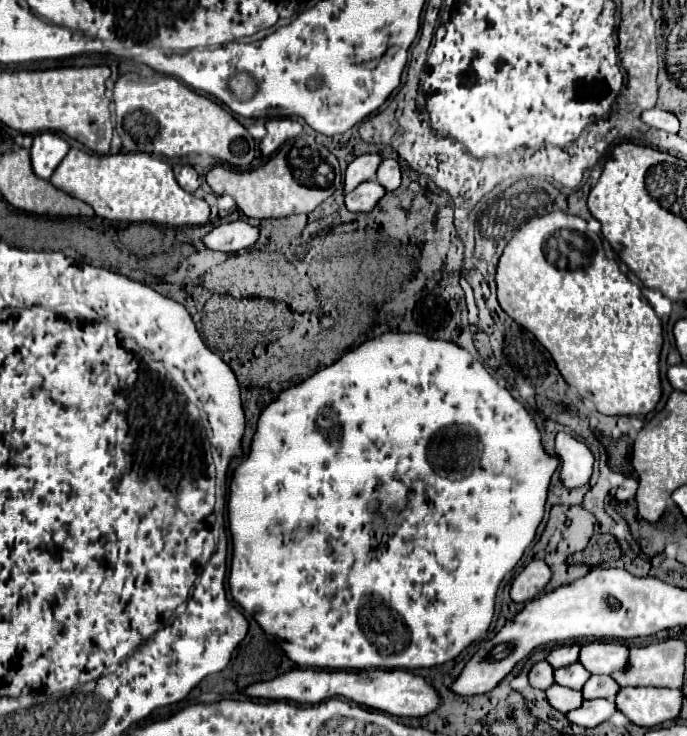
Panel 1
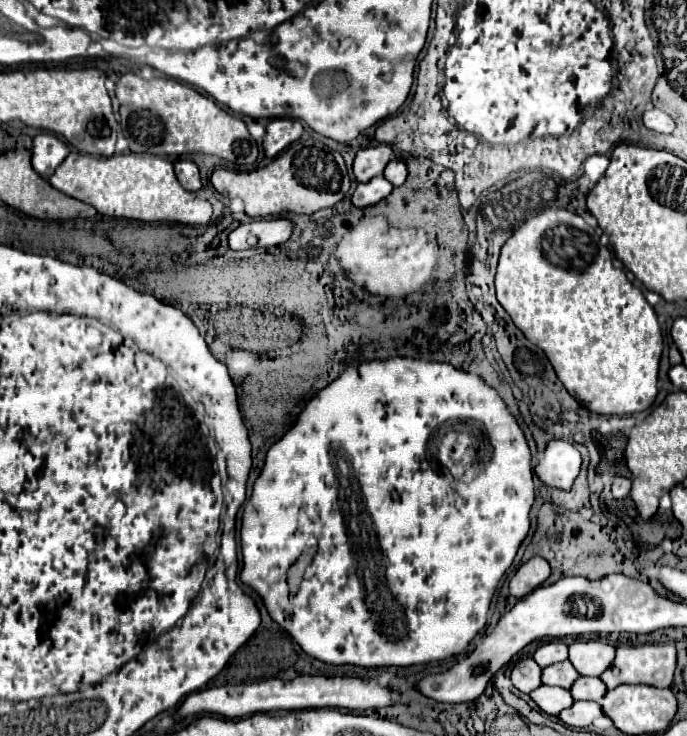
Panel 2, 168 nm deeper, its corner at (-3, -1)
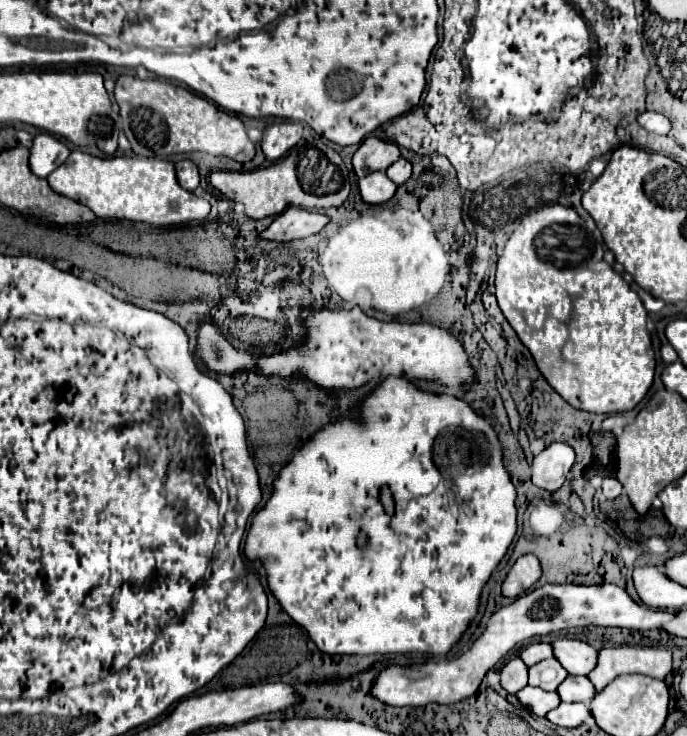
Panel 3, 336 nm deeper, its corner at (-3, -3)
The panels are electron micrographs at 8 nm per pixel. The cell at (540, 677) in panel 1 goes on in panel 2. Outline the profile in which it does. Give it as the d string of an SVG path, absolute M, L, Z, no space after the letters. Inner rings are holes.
M523 659L511 671L511 681L523 693L535 691L535 687L541 687L541 667L533 659Z

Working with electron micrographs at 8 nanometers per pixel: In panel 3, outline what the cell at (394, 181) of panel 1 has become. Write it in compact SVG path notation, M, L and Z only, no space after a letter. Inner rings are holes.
M397 159L389 169L387 169L387 177L397 183L397 185L403 185L409 177L411 177L411 163L407 159Z

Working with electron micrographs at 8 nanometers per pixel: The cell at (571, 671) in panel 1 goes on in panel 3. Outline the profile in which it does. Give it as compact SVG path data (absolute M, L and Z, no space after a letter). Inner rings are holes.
M553 657L547 659L547 661L541 661L539 665L529 667L529 685L531 687L541 687L545 691L557 691L559 683L565 677L567 677L567 671Z

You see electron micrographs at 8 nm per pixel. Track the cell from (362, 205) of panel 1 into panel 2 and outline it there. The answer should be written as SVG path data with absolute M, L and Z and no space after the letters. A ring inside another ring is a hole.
M373 177L369 183L359 183L351 201L355 207L371 207L375 203L379 203L381 199L385 199L389 193L393 191L393 185L383 177Z

